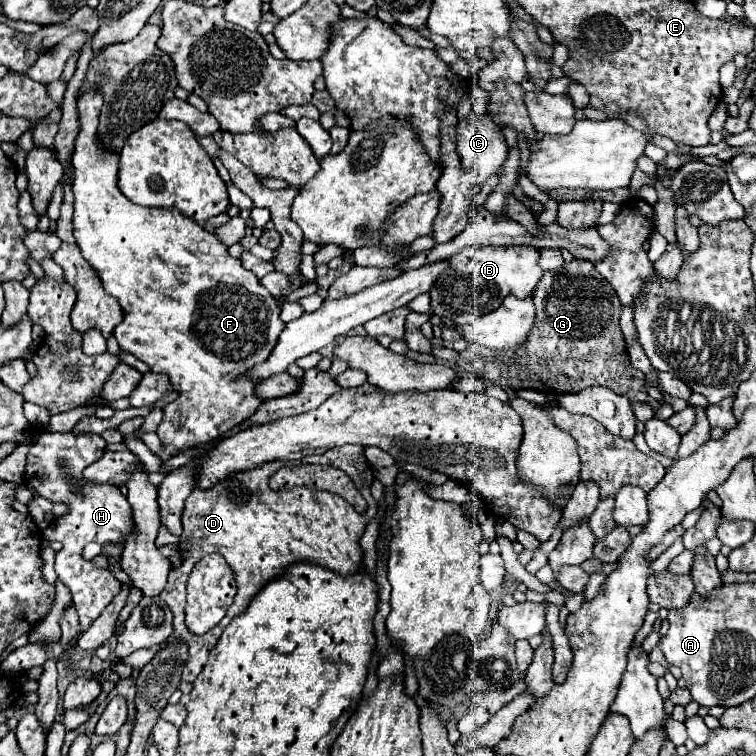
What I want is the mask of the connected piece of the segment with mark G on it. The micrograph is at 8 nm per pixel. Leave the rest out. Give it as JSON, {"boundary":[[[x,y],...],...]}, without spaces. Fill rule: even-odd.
{"boundary":[[[574,259],[566,263],[560,271],[546,271],[536,291],[532,293],[532,299],[536,305],[536,319],[524,345],[520,345],[514,351],[490,351],[476,343],[470,343],[470,347],[460,353],[460,359],[456,361],[456,365],[502,389],[512,389],[512,391],[536,389],[540,393],[560,395],[560,393],[578,393],[584,387],[602,385],[612,389],[618,395],[628,395],[632,401],[640,401],[640,403],[644,401],[654,411],[660,409],[660,401],[652,399],[644,389],[644,377],[642,377],[644,373],[640,373],[638,369],[630,365],[626,343],[618,325],[620,313],[622,313],[618,295],[616,291],[612,291],[612,285],[596,271],[596,267],[590,261]]]}

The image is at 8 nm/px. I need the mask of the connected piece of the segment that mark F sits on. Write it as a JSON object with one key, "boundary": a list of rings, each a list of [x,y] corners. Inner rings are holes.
{"boundary":[[[96,75],[96,87],[88,87],[88,91],[76,97],[78,135],[72,155],[72,191],[76,199],[74,235],[80,243],[84,259],[88,259],[88,263],[98,273],[104,291],[116,297],[124,311],[124,321],[114,329],[122,351],[128,351],[140,361],[148,363],[154,373],[166,373],[172,387],[180,393],[176,401],[168,403],[162,409],[164,419],[158,427],[158,437],[164,443],[164,449],[158,453],[158,457],[166,461],[172,455],[178,455],[182,449],[216,439],[228,429],[240,425],[258,409],[262,401],[254,395],[256,383],[236,383],[236,379],[256,363],[268,359],[286,323],[282,323],[278,317],[278,299],[268,295],[260,279],[252,271],[244,269],[240,259],[234,259],[228,253],[228,247],[214,233],[194,223],[194,219],[180,215],[180,211],[140,207],[122,195],[122,191],[118,189],[120,151],[104,151],[104,147],[100,147],[100,141],[96,139],[96,127],[102,107],[100,87],[106,81],[108,75]]]}

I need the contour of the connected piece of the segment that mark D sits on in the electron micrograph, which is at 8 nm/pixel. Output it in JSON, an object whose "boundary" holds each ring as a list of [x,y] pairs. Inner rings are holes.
{"boundary":[[[348,445],[348,447],[334,447],[332,451],[326,451],[318,455],[318,459],[308,459],[306,463],[332,463],[334,467],[350,473],[352,479],[366,479],[366,501],[368,509],[366,513],[358,513],[346,499],[332,491],[322,491],[322,497],[312,491],[310,501],[300,501],[294,495],[300,495],[298,491],[304,487],[296,487],[292,491],[272,491],[268,487],[270,477],[270,463],[264,463],[260,467],[254,467],[252,471],[240,471],[240,475],[232,475],[232,479],[224,479],[224,483],[216,483],[216,487],[208,487],[208,491],[200,491],[200,487],[194,487],[194,491],[186,499],[186,507],[182,513],[182,525],[184,531],[180,535],[180,555],[182,565],[178,569],[172,569],[169,573],[166,589],[160,593],[160,597],[168,603],[168,607],[174,613],[174,633],[172,637],[182,637],[190,647],[190,657],[182,671],[182,681],[194,681],[202,667],[206,665],[208,653],[218,643],[222,631],[230,623],[232,617],[236,617],[240,611],[248,607],[252,597],[276,575],[284,571],[286,565],[294,561],[312,561],[316,565],[324,565],[332,571],[338,571],[342,575],[356,573],[362,563],[362,549],[358,545],[368,521],[374,517],[376,509],[372,505],[376,503],[370,495],[370,483],[374,479],[374,469],[370,475],[370,463],[364,455],[364,447]],[[210,551],[216,551],[226,557],[228,565],[236,573],[238,593],[234,597],[234,603],[230,605],[226,617],[218,623],[218,627],[210,629],[204,635],[186,635],[186,623],[184,623],[184,605],[186,605],[186,579],[192,571],[194,563],[200,559],[200,555],[206,555]]]}

